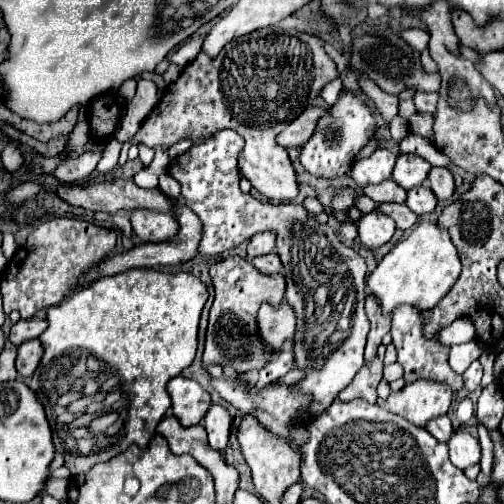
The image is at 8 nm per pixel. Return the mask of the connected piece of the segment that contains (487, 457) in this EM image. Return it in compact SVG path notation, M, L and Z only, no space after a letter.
M478 424L478 440L480 440L480 448L482 448L482 460L480 460L480 466L482 466L482 472L486 476L490 476L490 464L492 464L492 458L494 458L494 444L492 444L492 438L488 434L488 430L484 430L480 424Z

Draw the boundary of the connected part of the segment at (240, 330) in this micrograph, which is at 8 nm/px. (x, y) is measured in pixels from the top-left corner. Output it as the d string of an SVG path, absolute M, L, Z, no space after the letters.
M230 256L226 258L226 262L216 262L210 268L210 276L214 282L216 298L210 310L206 348L202 356L204 364L224 364L236 372L248 372L252 368L260 370L268 362L270 354L264 352L262 342L258 338L256 312L260 308L260 302L264 300L270 300L274 306L282 302L286 292L284 276L282 274L266 276L240 256Z

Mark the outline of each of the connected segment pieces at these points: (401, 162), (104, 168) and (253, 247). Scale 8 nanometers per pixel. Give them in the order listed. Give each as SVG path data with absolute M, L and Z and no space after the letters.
M400 154L398 160L396 160L392 178L394 178L404 190L410 190L410 188L422 186L422 184L426 182L430 168L432 168L432 166L430 166L424 158L416 156L416 154Z
M111 139L111 141L106 144L104 149L104 154L99 161L96 170L100 173L107 173L115 168L118 164L118 159L122 144L116 139Z
M266 232L266 234L252 236L248 240L248 258L270 254L270 250L274 250L274 242L276 242L274 236L276 236L274 232Z

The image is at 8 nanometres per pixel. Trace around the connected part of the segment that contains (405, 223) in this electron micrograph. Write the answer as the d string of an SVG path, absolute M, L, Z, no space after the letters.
M382 204L378 208L378 212L390 216L396 222L396 228L406 232L408 228L412 228L418 222L418 216L414 212L410 212L410 208L406 204Z

